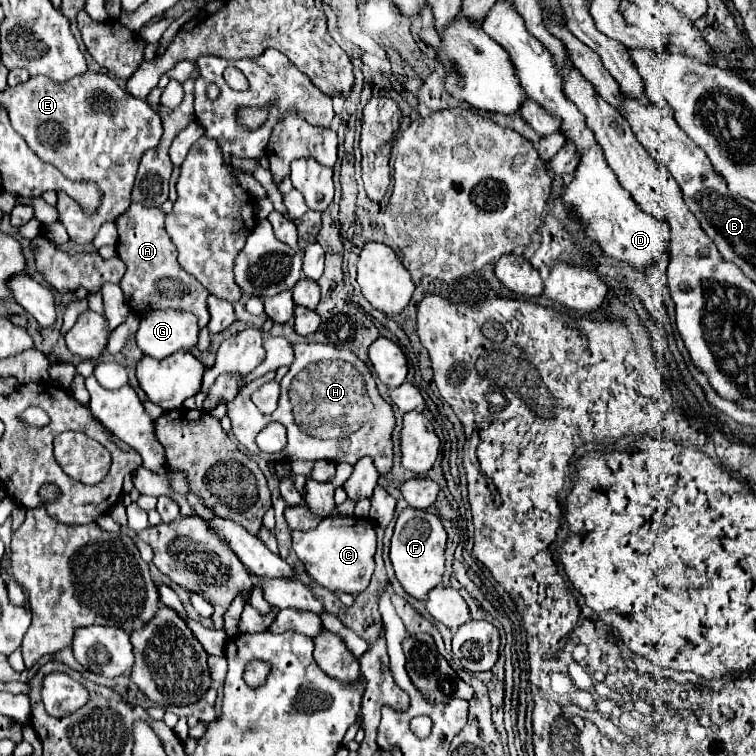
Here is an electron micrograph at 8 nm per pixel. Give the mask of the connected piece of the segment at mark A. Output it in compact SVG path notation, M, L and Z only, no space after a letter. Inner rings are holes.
M130 204L130 210L126 210L122 218L114 220L118 230L116 254L126 264L126 274L120 282L120 288L124 290L128 306L138 316L150 310L176 308L192 312L198 318L198 326L204 328L208 324L208 308L206 308L208 290L178 264L176 260L178 252L164 230L164 218L166 214L162 212L162 208L146 208L142 204Z

